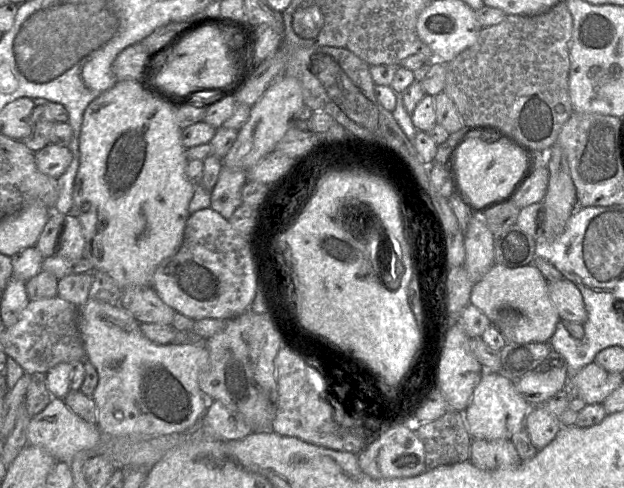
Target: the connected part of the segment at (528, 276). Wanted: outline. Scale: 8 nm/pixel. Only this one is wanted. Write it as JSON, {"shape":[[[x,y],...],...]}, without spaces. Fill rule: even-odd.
{"shape":[[[495,263],[482,279],[474,284],[470,303],[479,308],[491,320],[491,324],[502,309],[511,308],[520,312],[521,324],[514,330],[513,339],[505,337],[507,343],[548,342],[561,320],[550,298],[548,282],[543,273],[533,264],[511,268]]]}

